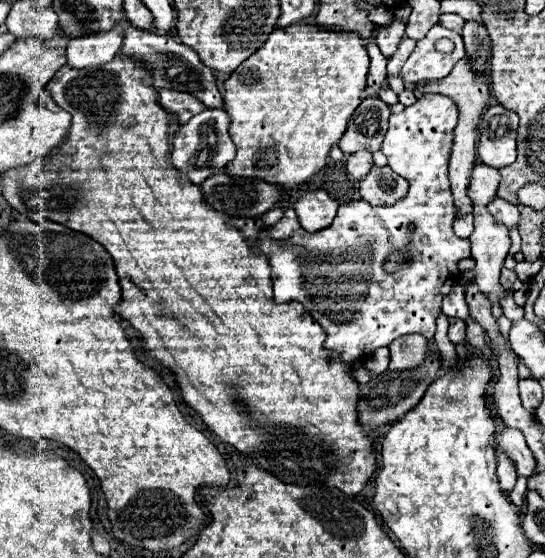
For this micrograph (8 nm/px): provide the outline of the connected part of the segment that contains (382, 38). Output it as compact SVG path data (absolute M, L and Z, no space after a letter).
M394 18L388 26L378 26L376 28L374 40L376 40L376 44L380 46L380 50L386 58L390 58L394 54L400 38L404 36L404 28L406 28L406 22L400 20L400 18Z

